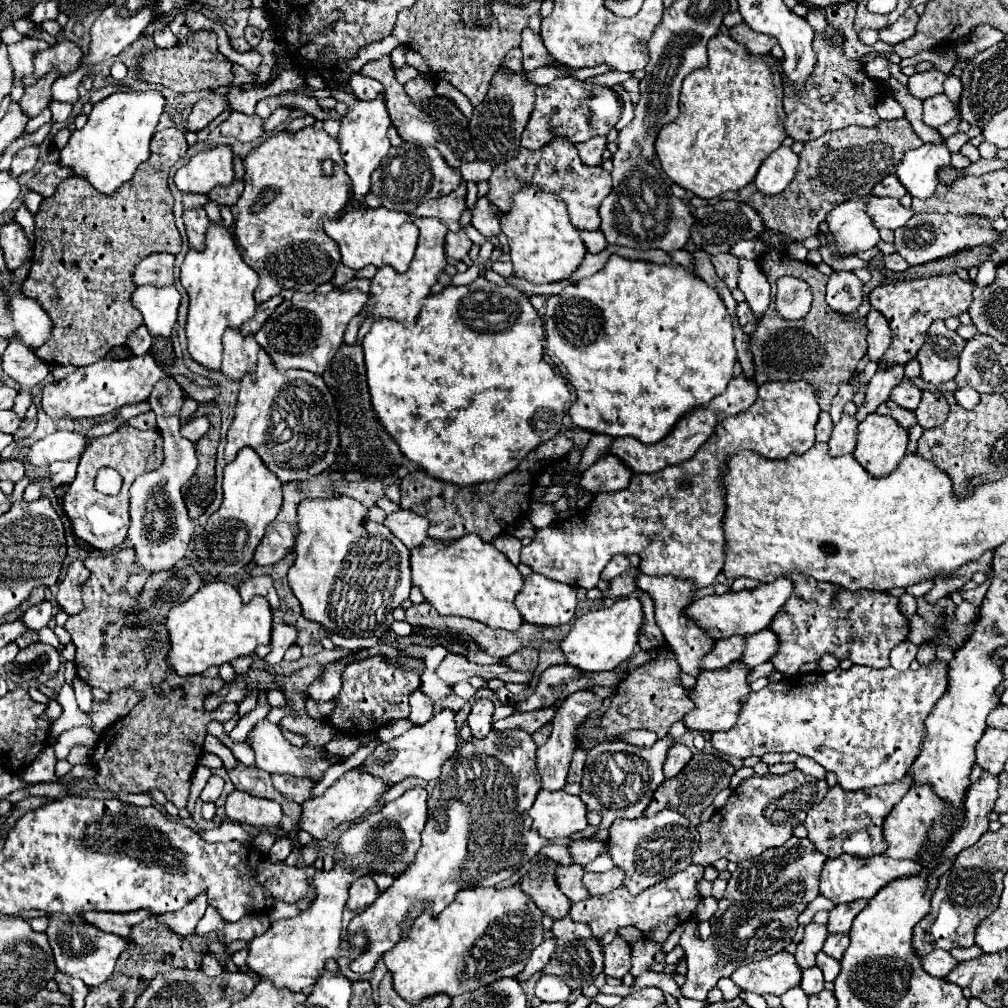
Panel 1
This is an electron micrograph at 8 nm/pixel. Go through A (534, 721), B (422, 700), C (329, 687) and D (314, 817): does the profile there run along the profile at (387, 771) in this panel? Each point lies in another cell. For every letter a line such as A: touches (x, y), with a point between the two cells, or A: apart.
A: apart
B: touches (425, 722)
C: apart
D: touches (376, 775)

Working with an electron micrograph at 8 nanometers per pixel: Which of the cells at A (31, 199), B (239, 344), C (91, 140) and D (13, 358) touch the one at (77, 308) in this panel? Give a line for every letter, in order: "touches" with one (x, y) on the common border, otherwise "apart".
A: touches (39, 206)
B: apart
C: touches (125, 180)
D: touches (41, 359)

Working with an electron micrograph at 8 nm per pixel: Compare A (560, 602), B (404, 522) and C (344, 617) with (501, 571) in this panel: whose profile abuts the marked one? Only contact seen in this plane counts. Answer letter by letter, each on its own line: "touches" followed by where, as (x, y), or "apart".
A: touches (515, 600)
B: touches (420, 545)
C: touches (410, 567)

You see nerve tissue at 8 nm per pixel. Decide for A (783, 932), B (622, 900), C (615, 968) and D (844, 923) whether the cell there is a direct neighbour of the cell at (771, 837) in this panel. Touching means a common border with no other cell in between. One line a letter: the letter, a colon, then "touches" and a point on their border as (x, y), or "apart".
A: touches (765, 850)
B: touches (699, 864)
C: apart
D: apart

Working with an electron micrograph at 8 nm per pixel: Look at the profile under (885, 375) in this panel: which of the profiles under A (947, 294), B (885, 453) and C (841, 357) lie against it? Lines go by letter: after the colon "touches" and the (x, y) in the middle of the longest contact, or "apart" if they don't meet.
A: touches (892, 364)
B: touches (866, 415)
C: apart

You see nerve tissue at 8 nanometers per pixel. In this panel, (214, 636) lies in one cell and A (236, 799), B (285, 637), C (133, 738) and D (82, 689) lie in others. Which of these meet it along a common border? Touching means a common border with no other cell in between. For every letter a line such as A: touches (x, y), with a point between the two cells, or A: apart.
A: apart
B: touches (270, 631)
C: touches (172, 665)
D: apart

